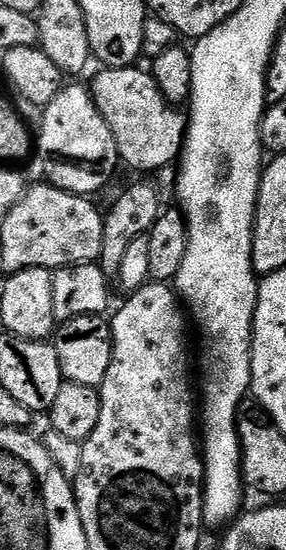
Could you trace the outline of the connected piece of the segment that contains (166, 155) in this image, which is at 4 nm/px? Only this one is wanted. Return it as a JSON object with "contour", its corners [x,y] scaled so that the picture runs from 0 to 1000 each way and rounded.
{"contour":[[[458,120],[451,124],[374,124],[329,138],[329,147],[311,147],[308,158],[322,178],[336,185],[336,200],[364,207],[364,222],[378,222],[378,236],[392,236],[392,251],[406,251],[406,273],[416,293],[441,298],[483,316],[524,316],[510,313],[552,313],[580,305],[594,296],[605,300],[626,289],[636,265],[650,251],[650,227],[657,211],[633,195],[601,191],[580,184],[573,171],[559,171],[559,156],[545,156],[535,136],[510,131],[497,120]]]}

